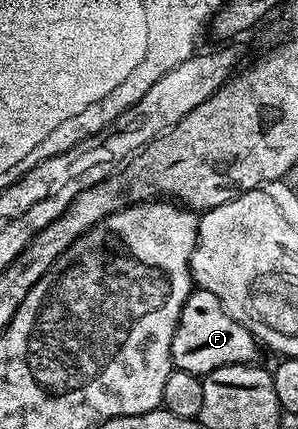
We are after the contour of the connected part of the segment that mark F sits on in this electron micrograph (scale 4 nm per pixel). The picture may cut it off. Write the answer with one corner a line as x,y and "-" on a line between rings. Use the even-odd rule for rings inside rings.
195,288
188,295
172,335
170,360
173,368
205,375
225,365
248,365
255,360
260,346
249,329
240,327
232,315
224,311
220,299
210,291

